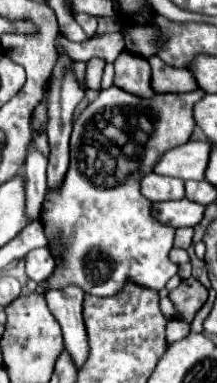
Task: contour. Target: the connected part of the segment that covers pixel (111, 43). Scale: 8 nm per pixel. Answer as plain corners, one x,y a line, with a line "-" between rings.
104,33
100,37
86,39
82,43
72,43
70,39
56,35
56,49
60,55
66,55
70,59
82,59
90,61
92,57
100,57
106,63
112,63
124,49
122,33

